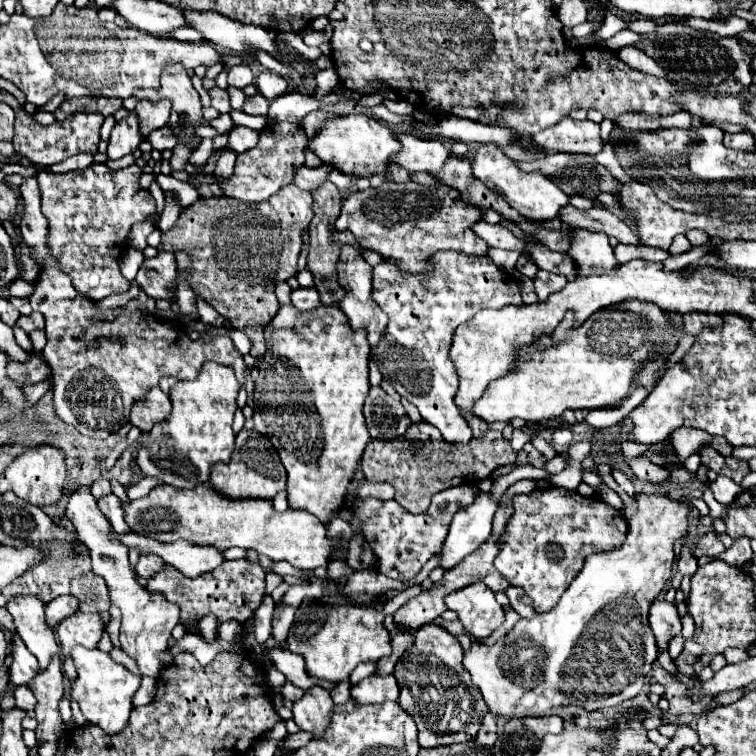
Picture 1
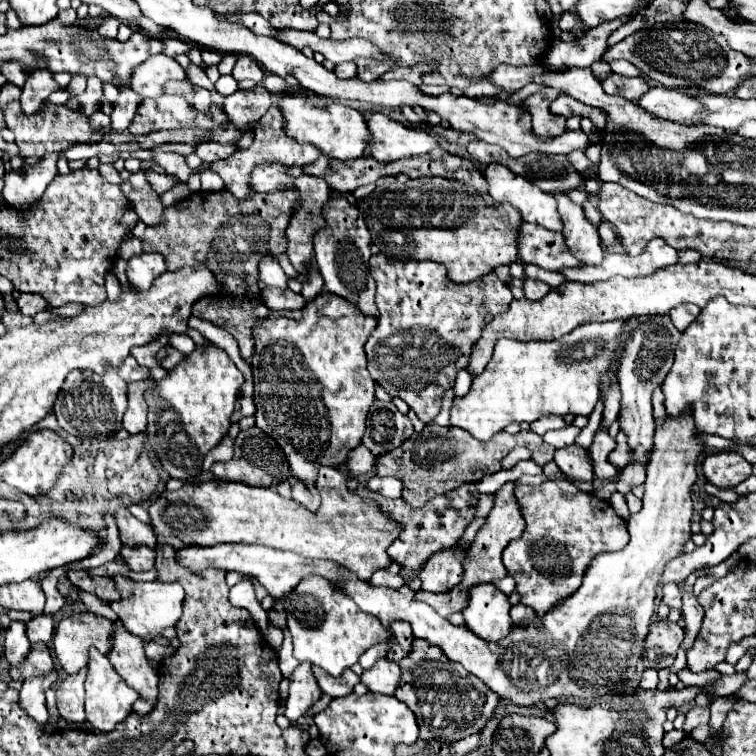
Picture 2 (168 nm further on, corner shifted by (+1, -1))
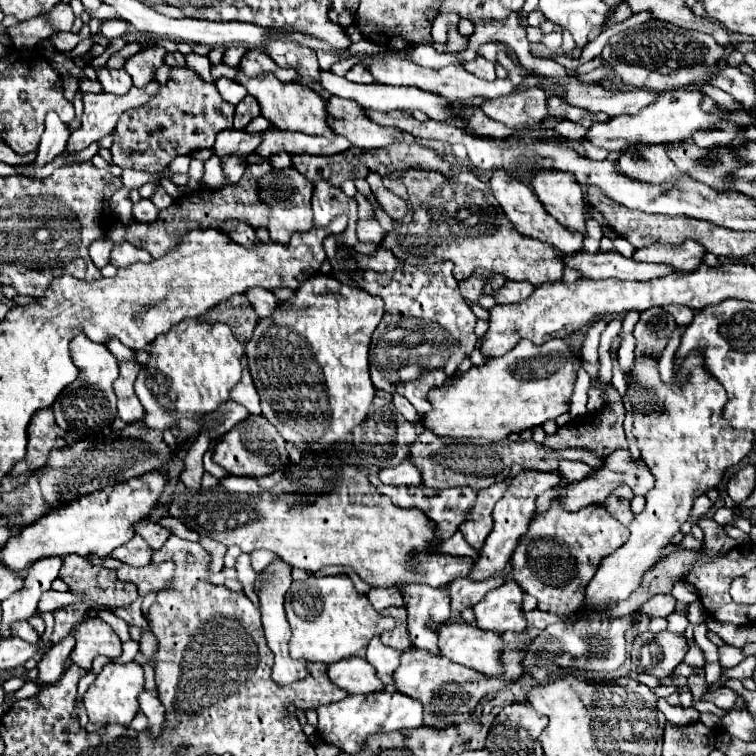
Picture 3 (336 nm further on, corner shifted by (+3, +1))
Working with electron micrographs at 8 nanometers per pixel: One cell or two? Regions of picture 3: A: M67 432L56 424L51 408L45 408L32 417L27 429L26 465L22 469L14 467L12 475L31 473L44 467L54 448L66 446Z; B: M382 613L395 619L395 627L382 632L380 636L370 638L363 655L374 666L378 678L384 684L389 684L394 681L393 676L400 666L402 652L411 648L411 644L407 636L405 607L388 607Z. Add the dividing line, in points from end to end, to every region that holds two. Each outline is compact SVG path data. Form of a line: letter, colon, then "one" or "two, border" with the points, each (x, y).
A: one
B: two, border (379, 636), (385, 644), (401, 652)

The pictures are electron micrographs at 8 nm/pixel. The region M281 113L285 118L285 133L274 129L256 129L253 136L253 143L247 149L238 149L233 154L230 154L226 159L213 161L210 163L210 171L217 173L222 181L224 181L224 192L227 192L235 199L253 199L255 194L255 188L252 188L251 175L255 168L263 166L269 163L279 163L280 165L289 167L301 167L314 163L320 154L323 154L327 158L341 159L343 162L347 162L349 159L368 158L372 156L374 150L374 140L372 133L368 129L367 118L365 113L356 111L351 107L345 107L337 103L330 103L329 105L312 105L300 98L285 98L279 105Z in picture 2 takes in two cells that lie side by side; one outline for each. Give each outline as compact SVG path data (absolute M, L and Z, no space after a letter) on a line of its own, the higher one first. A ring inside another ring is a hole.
M285 98L279 108L286 122L285 133L299 146L314 146L327 158L341 159L343 162L372 156L374 140L365 113L337 103L312 105L300 98Z
M256 129L253 136L253 143L247 149L238 149L233 154L230 154L226 159L213 161L210 163L210 171L217 173L222 181L224 181L224 192L227 192L235 199L253 199L255 188L252 188L251 175L255 168L269 163L279 163L280 165L289 167L301 167L314 163L321 152L314 146L299 146L299 143L288 136L286 133L274 129Z

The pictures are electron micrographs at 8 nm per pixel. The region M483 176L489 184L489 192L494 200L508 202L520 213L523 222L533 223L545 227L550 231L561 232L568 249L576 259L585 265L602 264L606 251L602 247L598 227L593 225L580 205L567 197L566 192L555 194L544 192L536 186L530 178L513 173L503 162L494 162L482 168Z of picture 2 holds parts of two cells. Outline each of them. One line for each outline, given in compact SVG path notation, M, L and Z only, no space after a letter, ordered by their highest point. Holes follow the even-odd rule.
M494 162L482 168L483 176L489 184L489 192L494 200L508 202L520 213L523 222L533 223L545 227L550 231L561 232L561 220L557 211L557 201L554 194L544 192L536 186L530 178L513 173L503 162Z
M555 192L554 197L561 220L561 235L570 253L585 265L602 264L606 251L598 227L587 219L582 207L574 204L566 192Z

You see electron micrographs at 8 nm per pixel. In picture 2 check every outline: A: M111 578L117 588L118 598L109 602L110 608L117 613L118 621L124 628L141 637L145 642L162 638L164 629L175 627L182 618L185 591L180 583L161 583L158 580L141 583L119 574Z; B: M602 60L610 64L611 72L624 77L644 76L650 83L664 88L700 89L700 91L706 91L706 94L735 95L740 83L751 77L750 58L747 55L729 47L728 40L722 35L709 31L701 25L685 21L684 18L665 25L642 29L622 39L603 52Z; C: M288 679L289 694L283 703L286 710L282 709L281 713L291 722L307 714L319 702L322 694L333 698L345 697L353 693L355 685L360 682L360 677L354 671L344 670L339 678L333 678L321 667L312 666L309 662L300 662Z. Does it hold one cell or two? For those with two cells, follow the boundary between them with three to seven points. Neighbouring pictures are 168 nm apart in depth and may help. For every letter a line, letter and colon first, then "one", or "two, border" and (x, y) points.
A: one
B: two, border (608, 63), (614, 59), (626, 58), (642, 75)
C: two, border (313, 666), (310, 669), (311, 673), (323, 693)

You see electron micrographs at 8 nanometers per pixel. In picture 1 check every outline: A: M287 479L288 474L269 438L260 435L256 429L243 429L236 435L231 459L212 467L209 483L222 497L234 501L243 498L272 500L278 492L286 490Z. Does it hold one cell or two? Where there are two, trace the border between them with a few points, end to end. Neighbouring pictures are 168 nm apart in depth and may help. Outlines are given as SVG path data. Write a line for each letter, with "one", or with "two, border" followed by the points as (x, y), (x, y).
A: one

